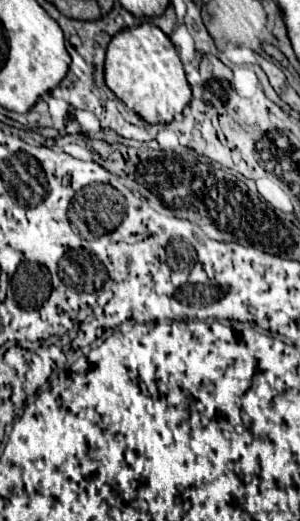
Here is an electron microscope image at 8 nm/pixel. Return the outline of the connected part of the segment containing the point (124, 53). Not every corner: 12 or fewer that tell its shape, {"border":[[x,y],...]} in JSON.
{"border":[[153,24],[109,42],[105,82],[149,124],[191,100],[173,42]]}

